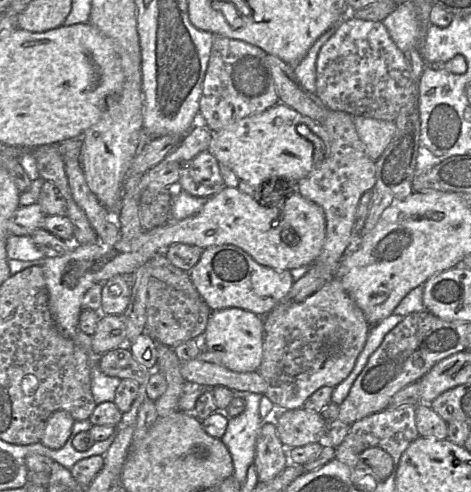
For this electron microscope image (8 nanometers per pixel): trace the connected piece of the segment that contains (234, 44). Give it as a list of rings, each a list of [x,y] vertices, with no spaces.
[[[213,34],[199,101],[200,119],[212,132],[222,130],[245,117],[259,114],[279,102],[266,55],[263,49],[242,40]]]

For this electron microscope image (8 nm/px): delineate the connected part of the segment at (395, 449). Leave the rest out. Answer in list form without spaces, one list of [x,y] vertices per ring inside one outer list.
[[[415,406],[388,407],[350,425],[343,442],[336,447],[335,459],[346,464],[351,473],[360,461],[360,453],[367,448],[378,447],[387,452],[392,460],[391,474],[396,475],[400,458],[409,445],[419,437],[416,427]]]

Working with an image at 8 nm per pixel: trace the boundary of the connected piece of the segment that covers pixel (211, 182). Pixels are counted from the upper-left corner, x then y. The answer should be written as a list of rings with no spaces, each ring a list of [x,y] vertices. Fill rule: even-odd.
[[[203,151],[184,164],[176,189],[209,198],[224,187],[217,159],[209,151]]]

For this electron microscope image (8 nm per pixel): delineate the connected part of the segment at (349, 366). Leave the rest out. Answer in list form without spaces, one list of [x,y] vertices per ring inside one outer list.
[[[338,278],[301,302],[278,303],[264,316],[263,322],[263,357],[258,372],[266,384],[264,395],[279,410],[302,408],[320,387],[335,388],[345,380],[354,368],[371,328]]]

